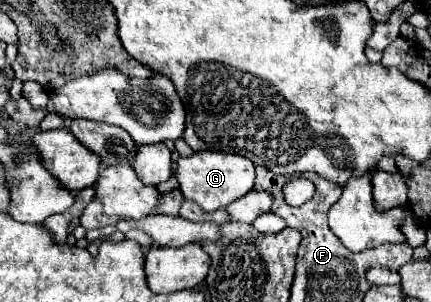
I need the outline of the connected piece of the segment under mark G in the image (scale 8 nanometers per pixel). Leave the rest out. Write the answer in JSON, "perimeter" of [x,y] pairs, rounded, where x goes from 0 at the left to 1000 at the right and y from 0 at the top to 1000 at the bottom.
{"perimeter":[[[471,497],[471,503],[452,503],[439,523],[415,523],[411,543],[415,543],[411,550],[415,629],[425,636],[429,662],[443,662],[443,669],[462,675],[476,702],[494,702],[503,689],[531,682],[550,656],[568,649],[592,609],[592,550],[587,550],[587,536],[555,517],[555,510]]]}

